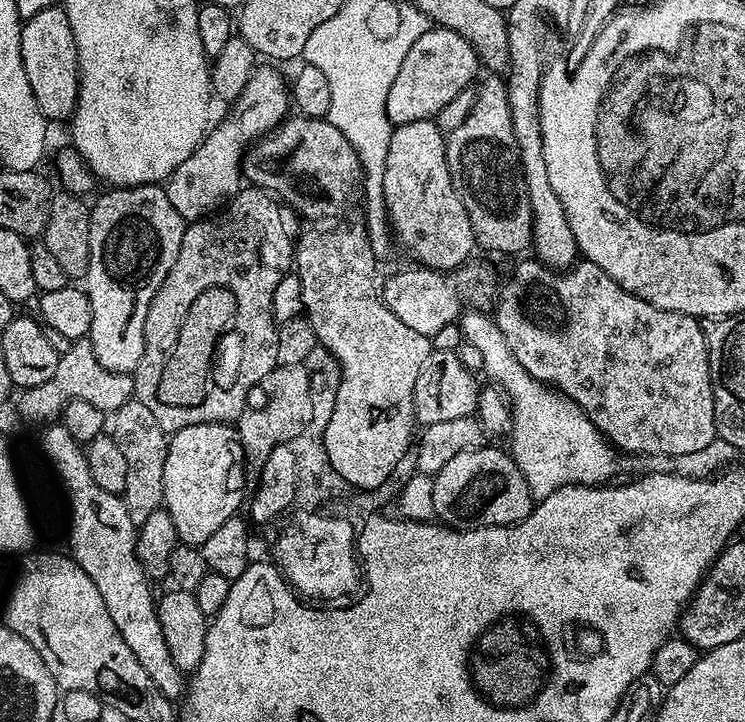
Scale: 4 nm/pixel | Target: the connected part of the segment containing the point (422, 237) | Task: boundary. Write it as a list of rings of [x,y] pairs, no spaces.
[[[435,119],[406,122],[393,127],[390,150],[386,154],[384,175],[384,207],[388,210],[391,231],[395,239],[404,243],[404,248],[413,256],[417,265],[435,268],[437,272],[450,272],[469,263],[472,248],[477,247],[476,235],[470,226],[466,206],[456,192],[450,178],[444,149],[445,133],[438,130]]]

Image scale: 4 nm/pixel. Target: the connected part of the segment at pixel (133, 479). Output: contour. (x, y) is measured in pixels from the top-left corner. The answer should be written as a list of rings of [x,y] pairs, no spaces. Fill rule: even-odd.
[[[135,398],[118,406],[118,410],[114,410],[107,417],[106,428],[122,450],[123,457],[126,458],[124,505],[126,510],[130,510],[132,521],[140,525],[164,503],[164,475],[166,474],[169,433],[164,432],[162,426],[158,426],[154,414],[150,414],[148,407],[142,406],[142,402]]]

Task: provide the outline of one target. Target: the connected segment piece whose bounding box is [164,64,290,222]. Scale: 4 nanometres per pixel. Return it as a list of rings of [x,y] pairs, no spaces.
[[[259,65],[228,114],[205,133],[194,154],[168,177],[164,189],[170,204],[186,222],[205,219],[221,209],[242,188],[242,165],[249,146],[279,127],[290,110],[290,94],[286,82],[270,67]]]

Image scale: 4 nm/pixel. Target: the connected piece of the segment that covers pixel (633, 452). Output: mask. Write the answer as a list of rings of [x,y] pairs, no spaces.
[[[529,258],[524,260],[508,276],[508,281],[501,283],[498,288],[498,303],[494,308],[494,319],[506,338],[506,346],[522,362],[522,366],[534,378],[538,378],[543,384],[556,389],[557,392],[574,401],[594,422],[598,431],[607,438],[609,444],[621,453],[630,456],[649,456],[650,454],[666,454],[677,456],[678,454],[694,454],[697,450],[706,450],[710,442],[717,440],[716,415],[714,414],[714,394],[712,393],[712,379],[710,378],[710,362],[708,361],[708,347],[704,337],[703,323],[697,317],[678,314],[670,310],[662,310],[658,306],[650,306],[642,298],[622,290],[602,266],[594,266],[594,262],[580,258],[570,268],[557,270],[546,268],[539,260]]]

